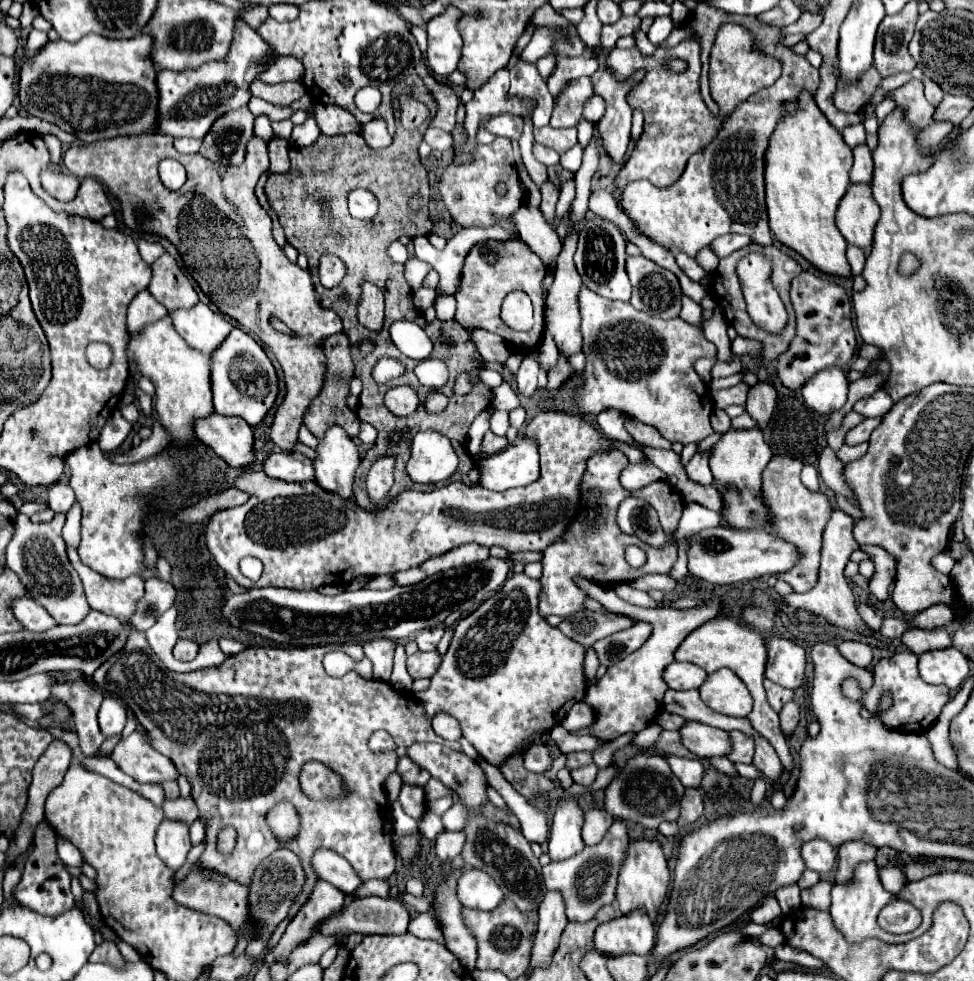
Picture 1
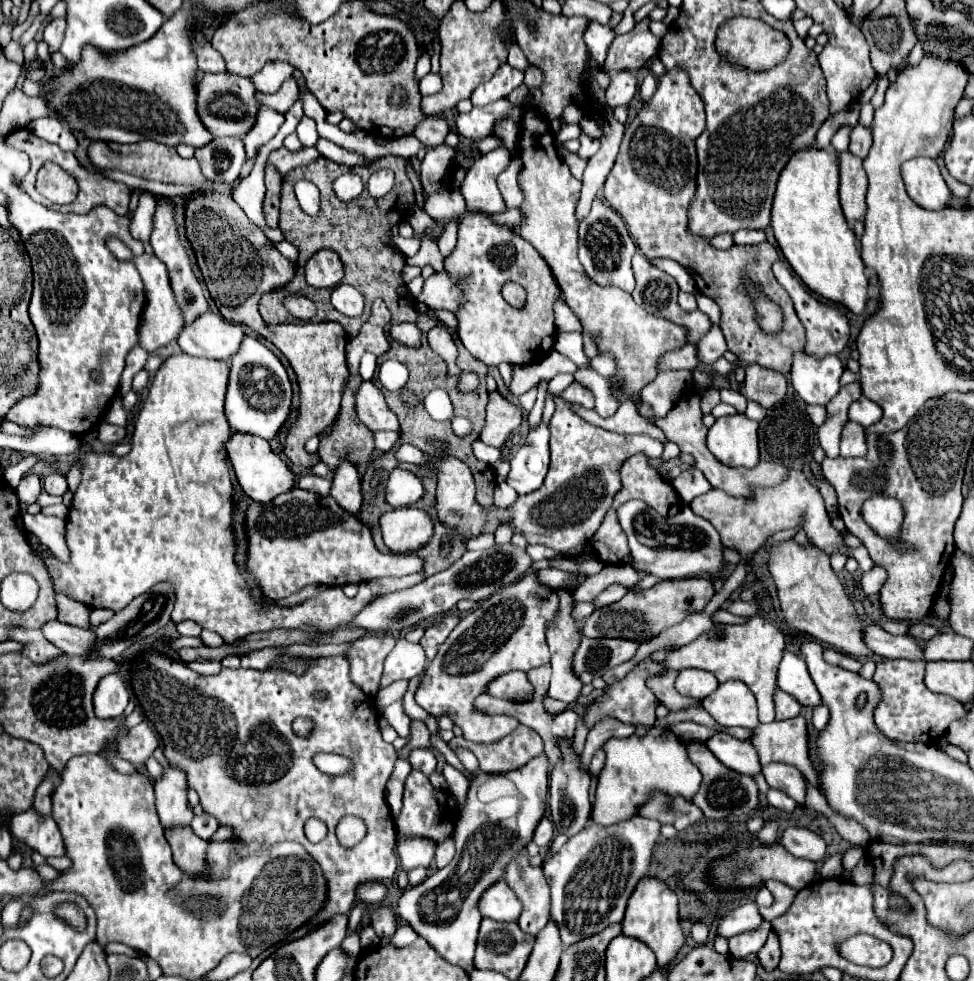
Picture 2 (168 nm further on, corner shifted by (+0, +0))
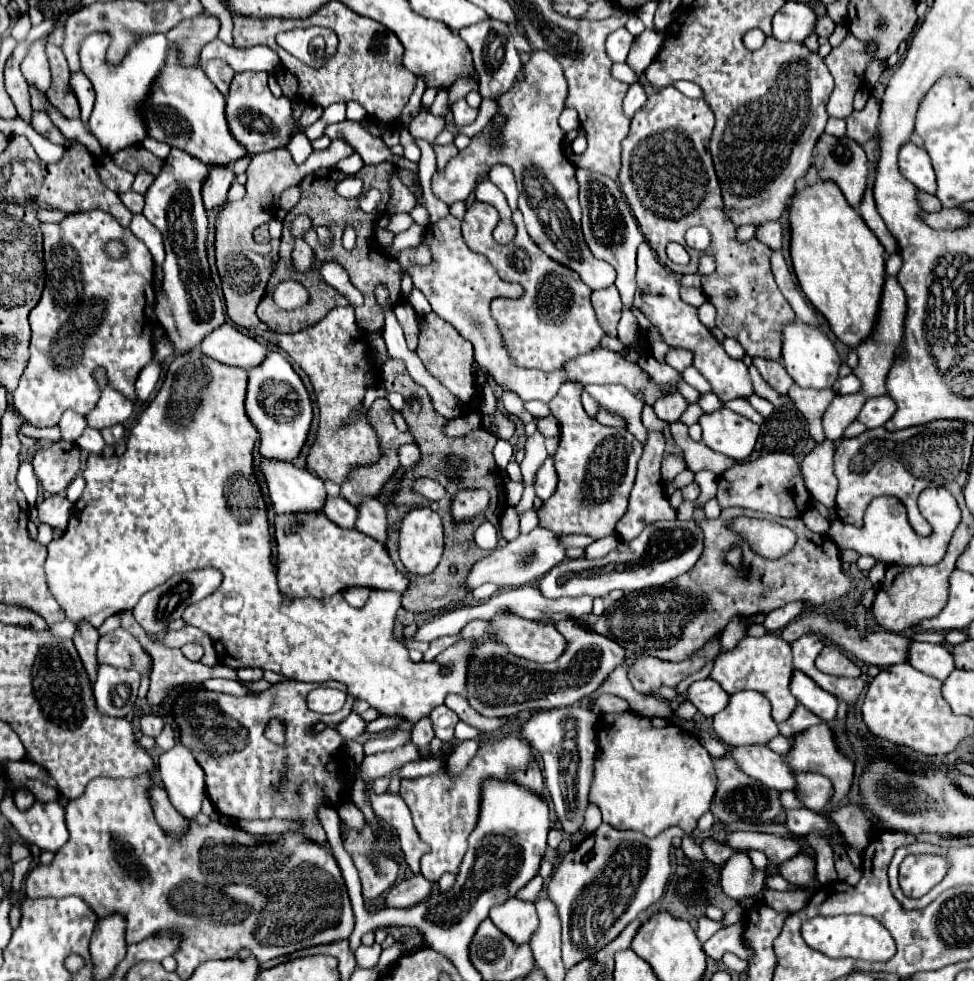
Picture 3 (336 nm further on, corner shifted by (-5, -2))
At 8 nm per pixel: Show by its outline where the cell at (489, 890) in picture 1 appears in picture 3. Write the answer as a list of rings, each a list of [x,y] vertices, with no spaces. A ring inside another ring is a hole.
[[[511,898],[509,902],[495,906],[489,914],[493,924],[509,936],[517,946],[529,944],[533,934],[539,928],[539,916],[533,902],[521,902],[517,898]]]

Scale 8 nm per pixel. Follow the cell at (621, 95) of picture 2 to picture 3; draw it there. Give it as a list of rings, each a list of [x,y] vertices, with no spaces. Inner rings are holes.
[[[643,30],[639,36],[633,38],[627,64],[641,76],[645,66],[649,66],[649,62],[653,62],[653,58],[657,56],[661,42],[663,42],[661,34],[653,32],[653,30]]]

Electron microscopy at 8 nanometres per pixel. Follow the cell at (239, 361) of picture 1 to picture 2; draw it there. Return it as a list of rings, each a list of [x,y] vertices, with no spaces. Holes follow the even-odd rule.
[[[244,334],[240,350],[232,356],[230,362],[230,378],[224,404],[230,428],[270,440],[286,422],[290,402],[292,402],[292,386],[282,362],[254,336]]]

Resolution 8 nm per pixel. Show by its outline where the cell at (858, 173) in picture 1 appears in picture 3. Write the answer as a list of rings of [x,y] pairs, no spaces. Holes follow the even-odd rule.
[[[871,96],[867,106],[863,110],[855,110],[853,114],[849,114],[845,118],[847,122],[847,136],[857,140],[859,144],[867,142],[873,138],[873,134],[877,132],[877,126],[879,126],[879,104],[877,100]]]

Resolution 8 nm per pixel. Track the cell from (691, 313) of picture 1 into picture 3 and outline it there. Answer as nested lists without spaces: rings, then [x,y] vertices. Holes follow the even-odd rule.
[[[681,286],[681,300],[687,302],[687,304],[691,304],[691,306],[695,306],[695,308],[699,308],[707,298],[705,298],[703,290],[699,290],[699,288]]]

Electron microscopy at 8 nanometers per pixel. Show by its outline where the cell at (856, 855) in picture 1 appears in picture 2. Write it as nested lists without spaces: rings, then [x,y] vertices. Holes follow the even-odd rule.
[[[842,850],[842,852],[824,860],[822,870],[820,870],[822,878],[840,878],[840,874],[842,874],[842,856],[844,854],[846,854],[846,850]]]

